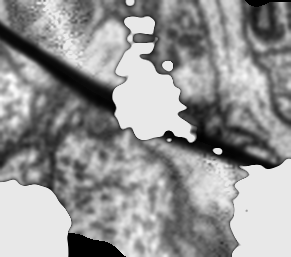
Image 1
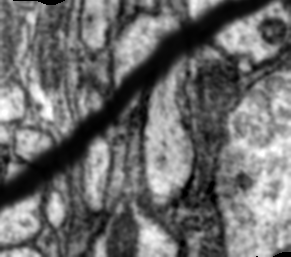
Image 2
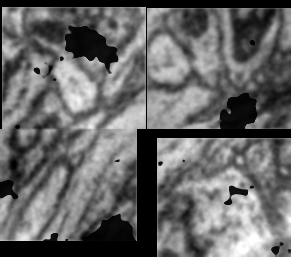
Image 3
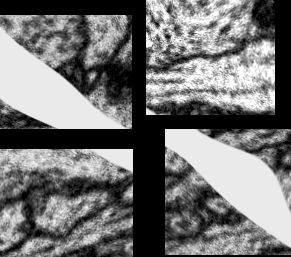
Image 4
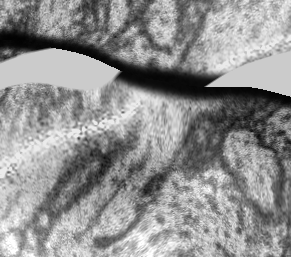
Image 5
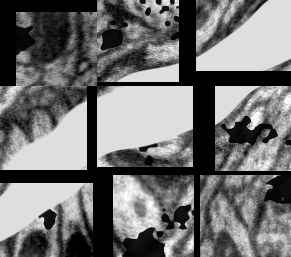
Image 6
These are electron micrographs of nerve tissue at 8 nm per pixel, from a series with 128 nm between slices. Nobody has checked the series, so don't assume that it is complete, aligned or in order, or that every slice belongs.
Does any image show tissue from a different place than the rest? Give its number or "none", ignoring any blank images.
2

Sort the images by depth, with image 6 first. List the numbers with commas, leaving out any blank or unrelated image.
6, 3, 1, 4, 5

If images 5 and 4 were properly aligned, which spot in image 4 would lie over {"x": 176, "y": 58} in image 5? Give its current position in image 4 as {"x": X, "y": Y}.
{"x": 15, "y": 191}

